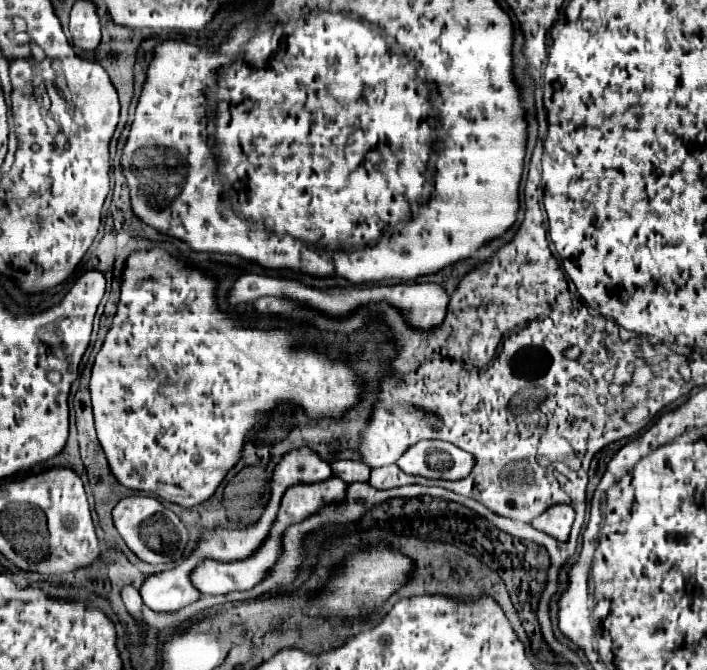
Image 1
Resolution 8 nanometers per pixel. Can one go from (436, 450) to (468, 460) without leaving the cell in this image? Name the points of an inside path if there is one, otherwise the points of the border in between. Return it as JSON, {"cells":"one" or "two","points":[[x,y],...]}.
{"cells":"one","points":[[449,449]]}

